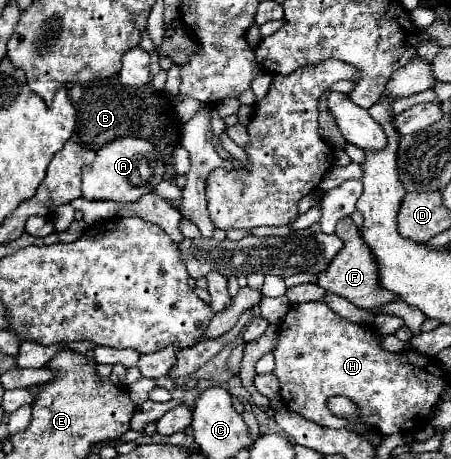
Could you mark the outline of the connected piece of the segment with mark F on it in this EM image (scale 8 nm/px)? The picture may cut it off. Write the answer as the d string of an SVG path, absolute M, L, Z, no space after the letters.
M349 216L341 218L337 222L335 234L343 240L343 248L335 254L335 258L331 260L331 264L327 266L327 270L319 274L319 282L317 284L321 288L325 288L327 292L343 296L349 302L353 302L355 306L359 306L363 310L369 310L369 312L377 312L383 304L393 302L395 300L393 294L389 294L389 290L385 290L385 288L379 286L379 282L377 282L377 266L373 266L369 248L365 246L365 242L361 242L359 230L357 230L357 226L353 224L353 220Z

